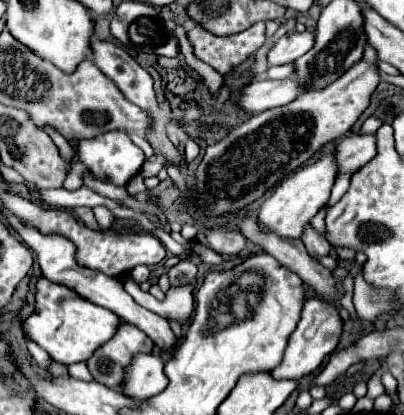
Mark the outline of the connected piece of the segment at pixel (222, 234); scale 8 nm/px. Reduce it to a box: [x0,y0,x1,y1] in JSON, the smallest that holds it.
[208,231,246,257]

